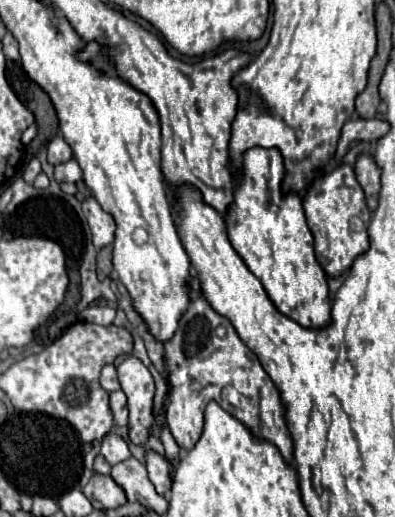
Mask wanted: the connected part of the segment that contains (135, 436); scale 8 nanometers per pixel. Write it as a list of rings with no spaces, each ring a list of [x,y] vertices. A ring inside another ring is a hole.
[[[127,356],[117,366],[119,382],[129,402],[129,436],[135,444],[145,444],[153,426],[155,384],[151,372],[137,356]]]

